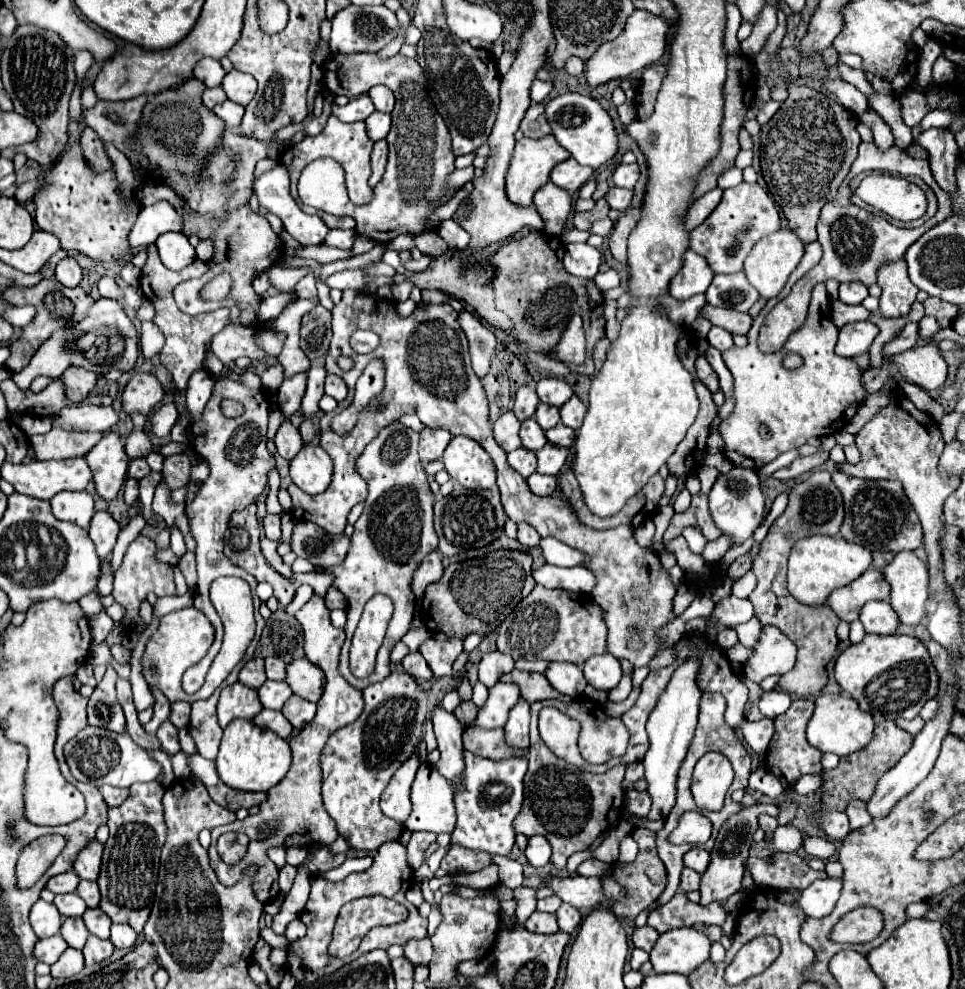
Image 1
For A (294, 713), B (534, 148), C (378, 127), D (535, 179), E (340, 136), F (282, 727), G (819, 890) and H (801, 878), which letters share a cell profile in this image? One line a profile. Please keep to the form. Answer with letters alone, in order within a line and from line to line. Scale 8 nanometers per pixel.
A
B D
C
E
F
G
H

